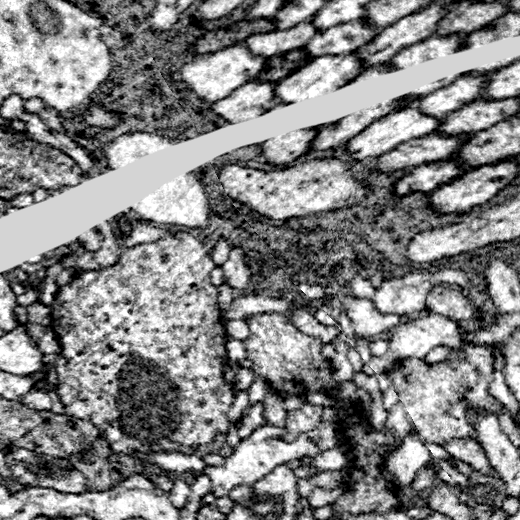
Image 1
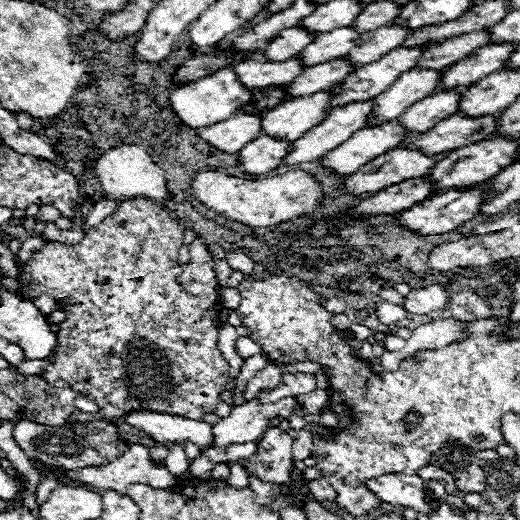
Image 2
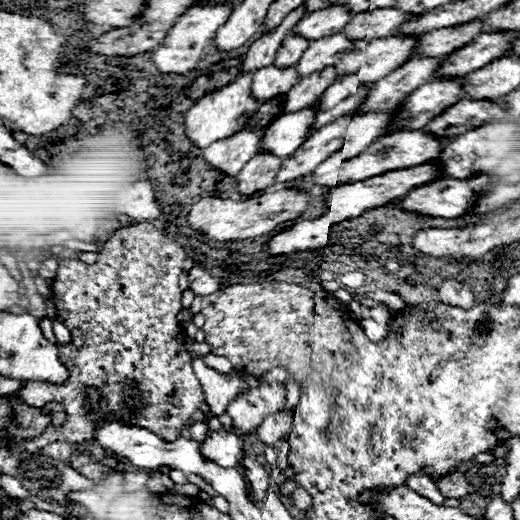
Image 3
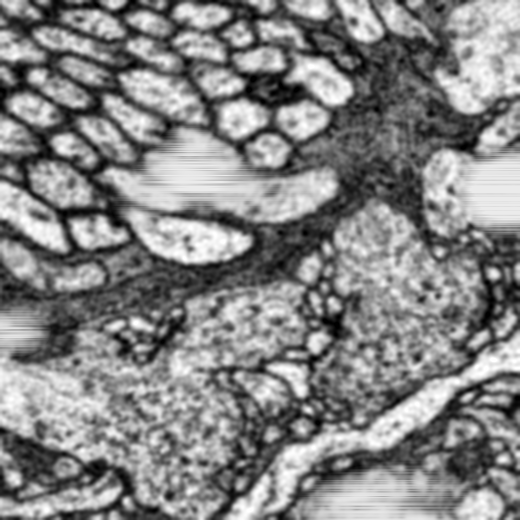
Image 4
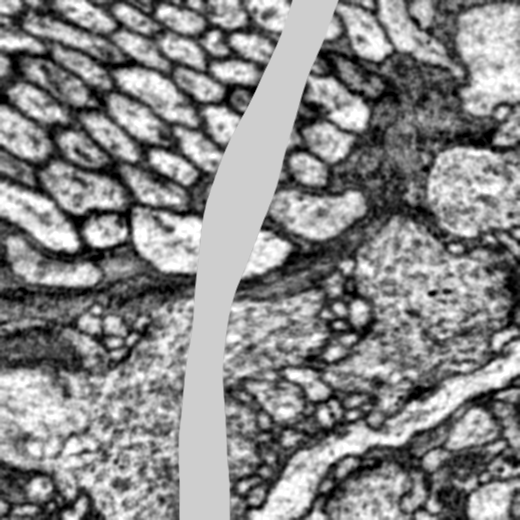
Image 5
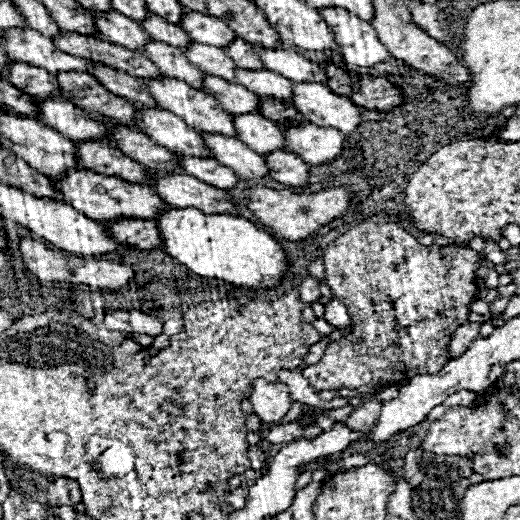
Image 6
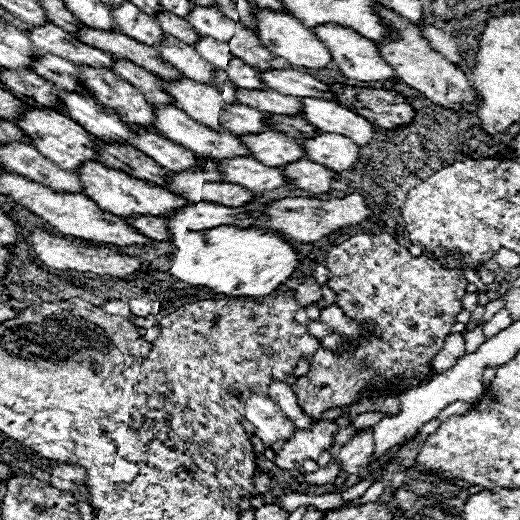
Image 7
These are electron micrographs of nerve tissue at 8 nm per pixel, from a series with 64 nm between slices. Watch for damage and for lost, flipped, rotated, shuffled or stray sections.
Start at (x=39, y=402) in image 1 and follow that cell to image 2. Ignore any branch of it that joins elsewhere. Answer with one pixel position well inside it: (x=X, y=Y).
(x=28, y=369)

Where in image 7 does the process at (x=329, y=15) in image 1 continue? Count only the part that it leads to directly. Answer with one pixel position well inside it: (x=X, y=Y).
(x=220, y=56)

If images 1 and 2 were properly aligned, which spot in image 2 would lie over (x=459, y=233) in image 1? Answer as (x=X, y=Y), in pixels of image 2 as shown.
(x=484, y=241)

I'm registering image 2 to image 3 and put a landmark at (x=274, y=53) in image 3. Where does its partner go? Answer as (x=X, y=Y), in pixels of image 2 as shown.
(x=259, y=49)

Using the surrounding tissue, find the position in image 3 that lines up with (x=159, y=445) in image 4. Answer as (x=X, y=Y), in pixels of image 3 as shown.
(x=358, y=467)

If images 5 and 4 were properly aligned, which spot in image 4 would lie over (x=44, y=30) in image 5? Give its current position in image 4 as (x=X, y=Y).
(x=68, y=49)

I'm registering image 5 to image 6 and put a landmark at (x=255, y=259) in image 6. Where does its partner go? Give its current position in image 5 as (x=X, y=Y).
(x=272, y=266)

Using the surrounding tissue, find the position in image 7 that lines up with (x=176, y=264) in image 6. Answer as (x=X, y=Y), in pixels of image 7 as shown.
(x=173, y=249)

